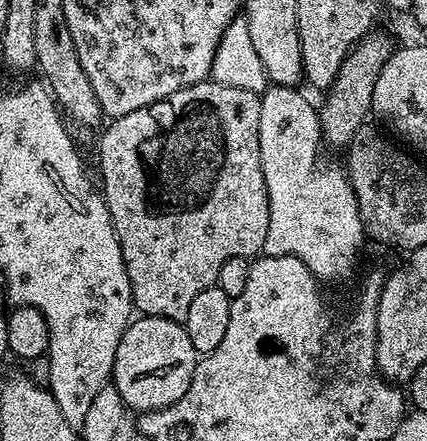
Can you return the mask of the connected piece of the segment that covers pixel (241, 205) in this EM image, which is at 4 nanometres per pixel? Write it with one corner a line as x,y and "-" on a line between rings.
212,78
201,80
198,84
187,86
183,90
179,90
175,94
171,94
166,100
155,102
149,108
143,110
131,110
131,114
123,114
122,116
110,119
109,129
101,136
101,184
99,180
99,188
105,198
105,205
109,211
109,217
113,219
113,228
117,231
117,241
121,243
121,253
123,254
123,262
127,270
127,278
131,282
131,294
133,295
133,307
141,316
158,316
159,318
167,318
168,320
176,320
183,322
187,318
187,310
191,310
191,302
198,294
203,294
203,290
214,287
219,278
219,270
223,266
223,262
227,262
227,258
232,256
256,257
258,253
265,248
265,239
268,230
268,194
264,184
263,166
260,160
260,144
259,144
259,110
261,97
251,90
239,90
239,86
223,86
218,80

